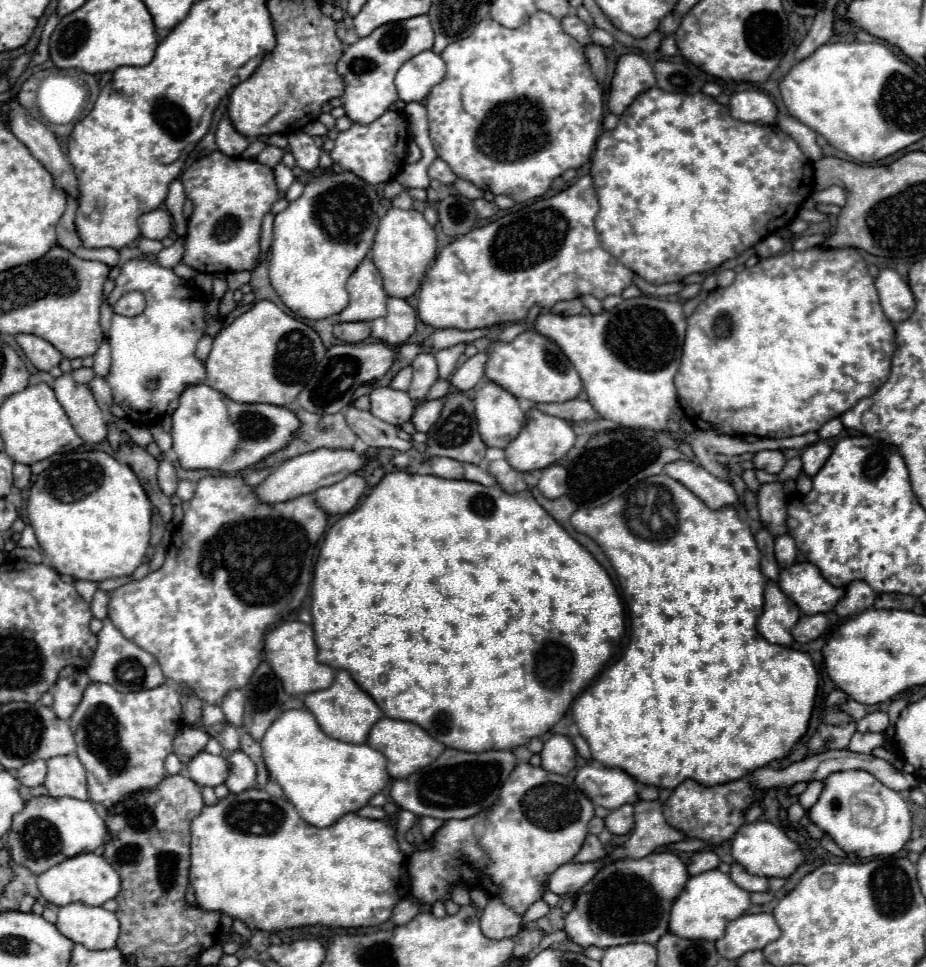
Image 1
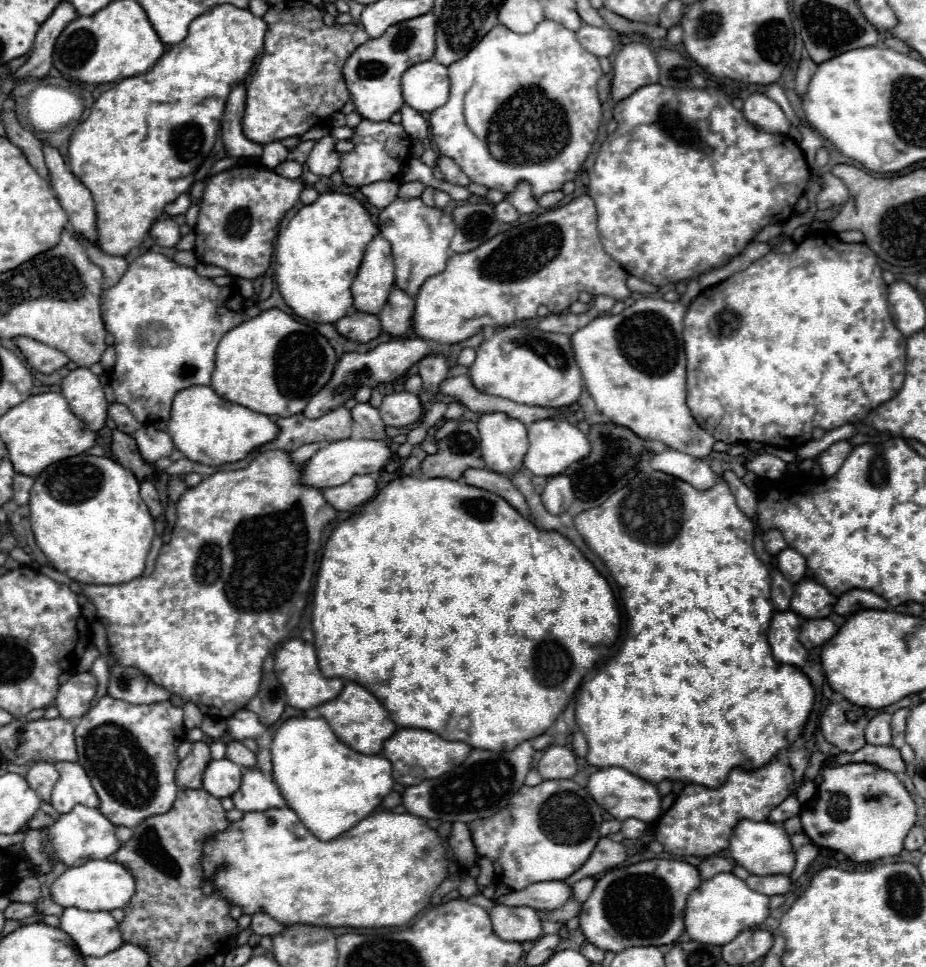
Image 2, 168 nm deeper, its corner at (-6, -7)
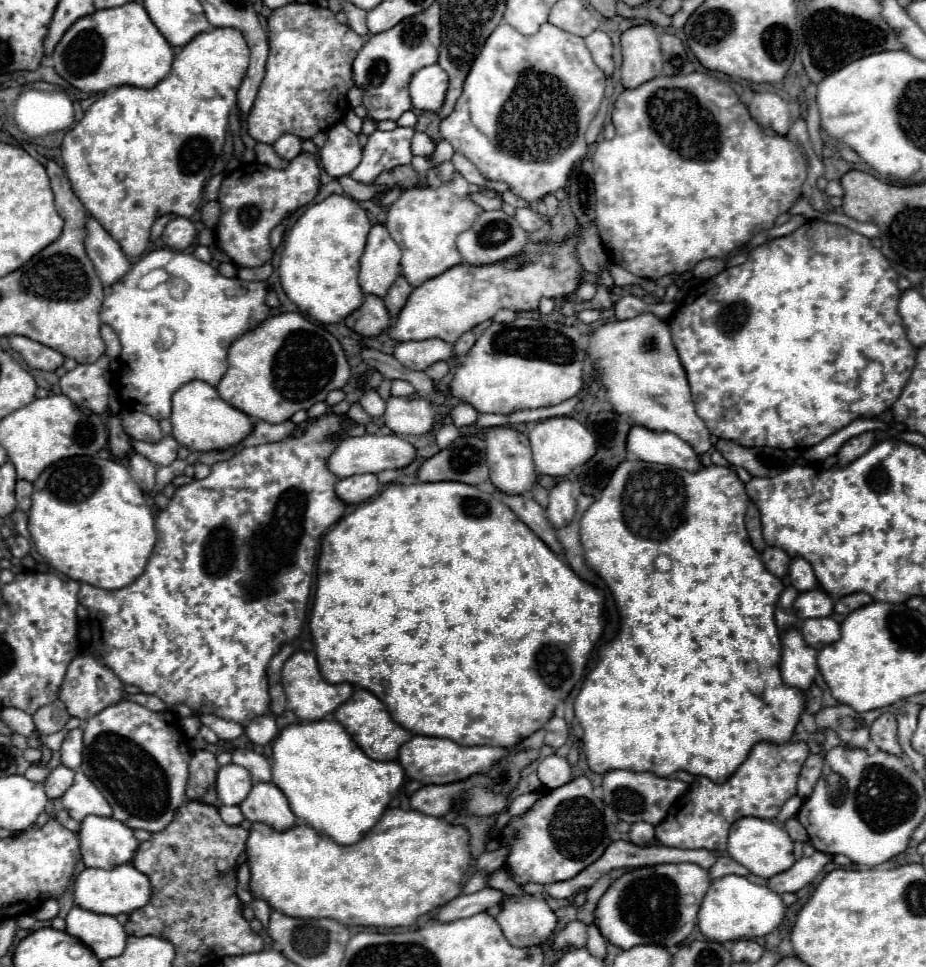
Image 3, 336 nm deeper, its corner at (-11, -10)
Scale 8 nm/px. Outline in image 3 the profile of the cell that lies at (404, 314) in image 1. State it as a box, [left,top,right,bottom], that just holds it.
[383,276,413,318]

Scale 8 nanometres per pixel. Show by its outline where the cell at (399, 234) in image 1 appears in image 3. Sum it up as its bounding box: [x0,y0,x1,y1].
[385,172,483,288]

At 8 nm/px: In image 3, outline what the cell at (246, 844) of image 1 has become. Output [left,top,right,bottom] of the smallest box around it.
[247,808,471,926]

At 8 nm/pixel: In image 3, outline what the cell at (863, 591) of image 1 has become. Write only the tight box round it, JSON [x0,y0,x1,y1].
[835,592,871,614]

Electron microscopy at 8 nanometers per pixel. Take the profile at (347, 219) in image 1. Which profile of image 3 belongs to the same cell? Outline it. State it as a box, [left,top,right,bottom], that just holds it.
[279,196,369,324]

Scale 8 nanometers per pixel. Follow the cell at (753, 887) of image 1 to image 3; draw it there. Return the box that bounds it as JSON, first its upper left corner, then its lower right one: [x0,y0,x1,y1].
[769,852,831,894]

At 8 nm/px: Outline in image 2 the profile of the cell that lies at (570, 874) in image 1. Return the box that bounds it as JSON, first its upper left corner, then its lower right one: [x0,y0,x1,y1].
[498,881,572,909]

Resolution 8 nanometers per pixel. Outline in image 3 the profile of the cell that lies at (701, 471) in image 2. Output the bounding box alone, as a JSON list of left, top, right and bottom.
[627,424,701,472]

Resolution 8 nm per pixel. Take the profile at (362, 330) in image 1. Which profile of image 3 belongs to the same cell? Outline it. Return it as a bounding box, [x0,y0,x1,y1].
[345,294,391,336]

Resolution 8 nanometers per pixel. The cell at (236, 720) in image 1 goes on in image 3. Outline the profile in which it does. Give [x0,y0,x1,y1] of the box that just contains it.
[245,714,277,744]

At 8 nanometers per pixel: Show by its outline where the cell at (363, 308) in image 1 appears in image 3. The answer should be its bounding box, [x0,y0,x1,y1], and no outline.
[359,224,401,298]

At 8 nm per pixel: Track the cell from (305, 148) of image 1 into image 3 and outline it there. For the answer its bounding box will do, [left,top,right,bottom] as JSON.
[319,122,361,178]

